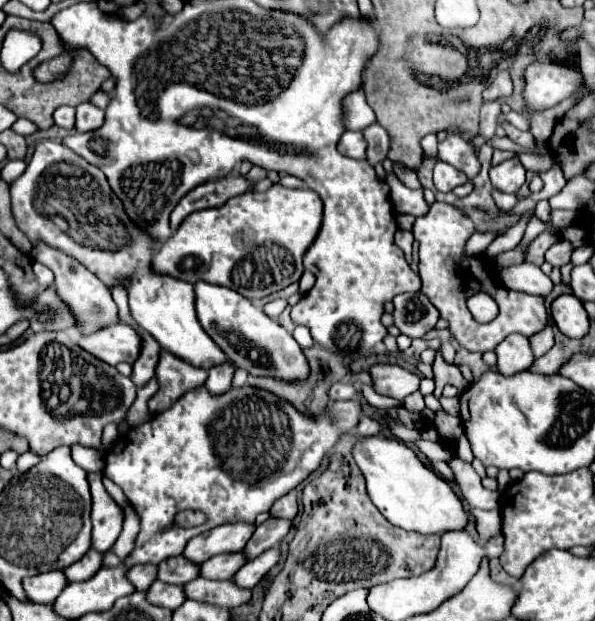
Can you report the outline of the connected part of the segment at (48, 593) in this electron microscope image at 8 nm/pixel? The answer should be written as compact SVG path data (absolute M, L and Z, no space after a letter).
M60 570L22 580L26 598L34 604L52 604L56 600L56 596L64 590L66 584L68 582L64 580L64 572L60 572Z

